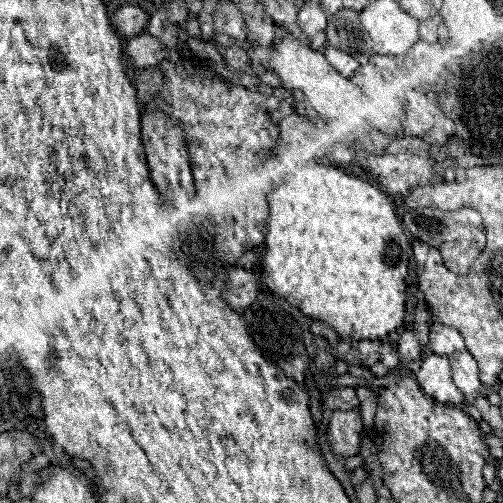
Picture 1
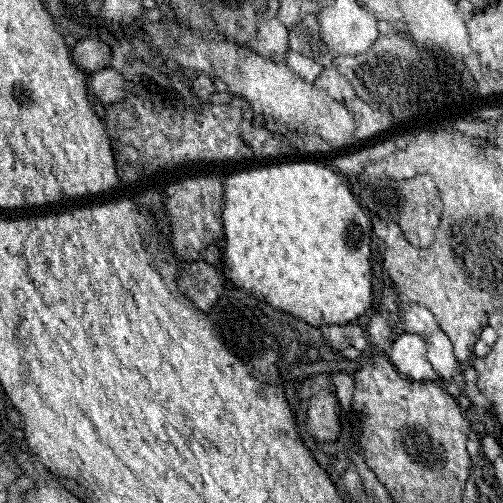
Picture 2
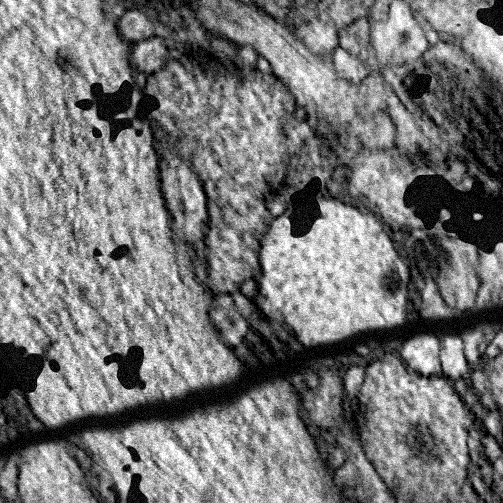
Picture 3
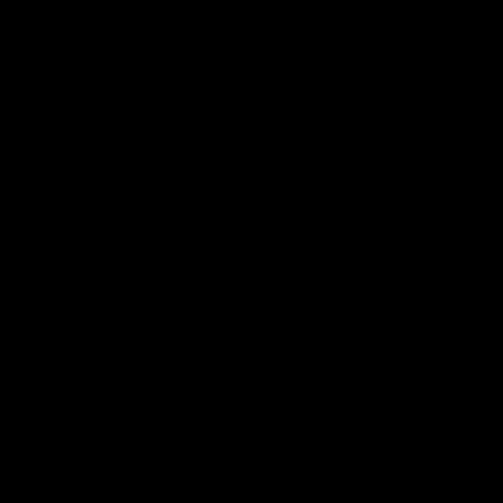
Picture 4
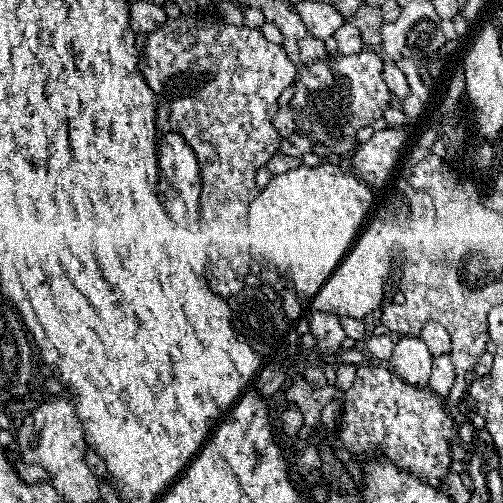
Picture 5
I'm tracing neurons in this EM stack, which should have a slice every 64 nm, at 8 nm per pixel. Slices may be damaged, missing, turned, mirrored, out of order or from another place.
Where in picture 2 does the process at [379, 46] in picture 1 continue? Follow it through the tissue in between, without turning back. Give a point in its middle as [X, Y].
[351, 29]

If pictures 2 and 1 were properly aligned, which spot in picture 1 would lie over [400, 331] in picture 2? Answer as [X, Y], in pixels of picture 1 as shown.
[429, 352]

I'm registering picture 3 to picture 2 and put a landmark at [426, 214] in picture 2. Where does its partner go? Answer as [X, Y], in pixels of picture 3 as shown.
[466, 276]

